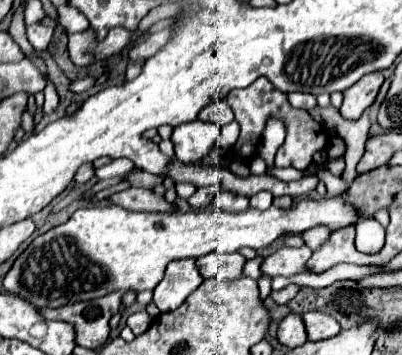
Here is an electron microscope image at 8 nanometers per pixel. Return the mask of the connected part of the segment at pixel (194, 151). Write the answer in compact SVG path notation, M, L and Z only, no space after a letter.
M201 120L179 124L173 128L171 134L175 156L181 162L203 160L217 146L217 140L219 140L219 126Z

